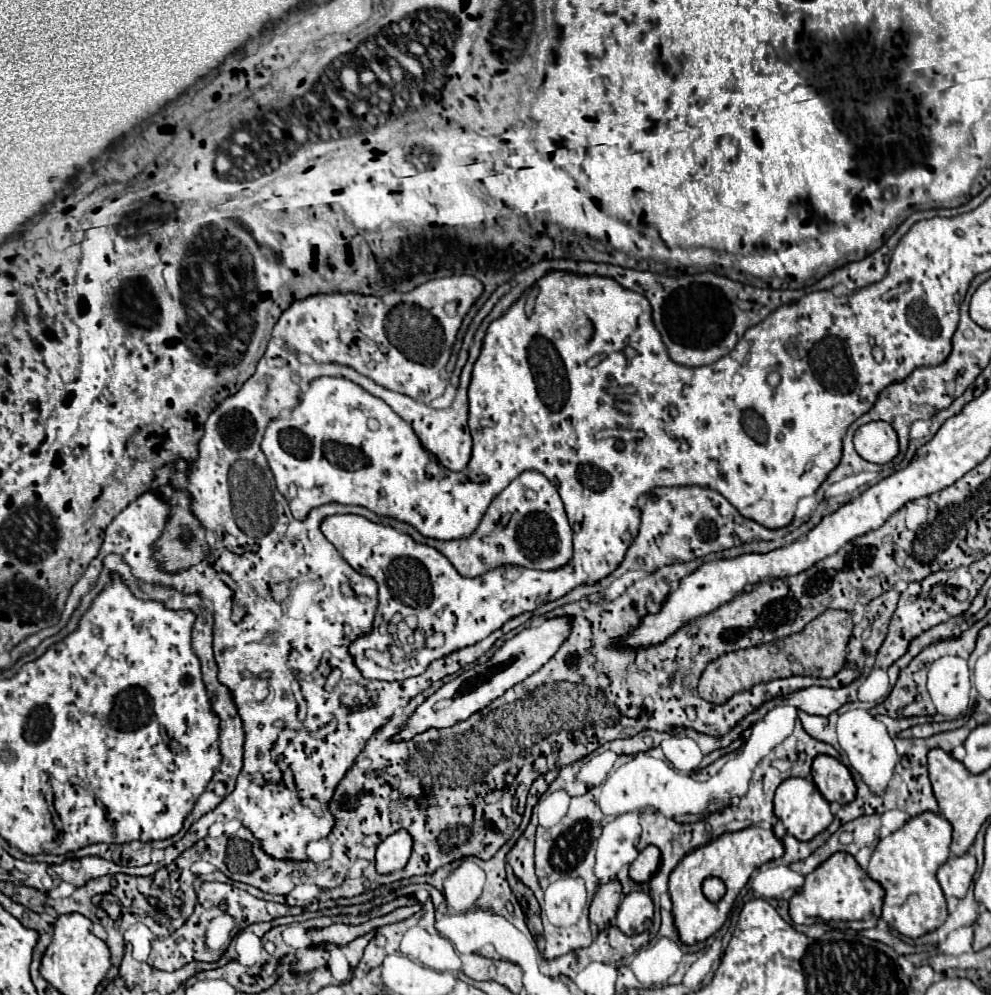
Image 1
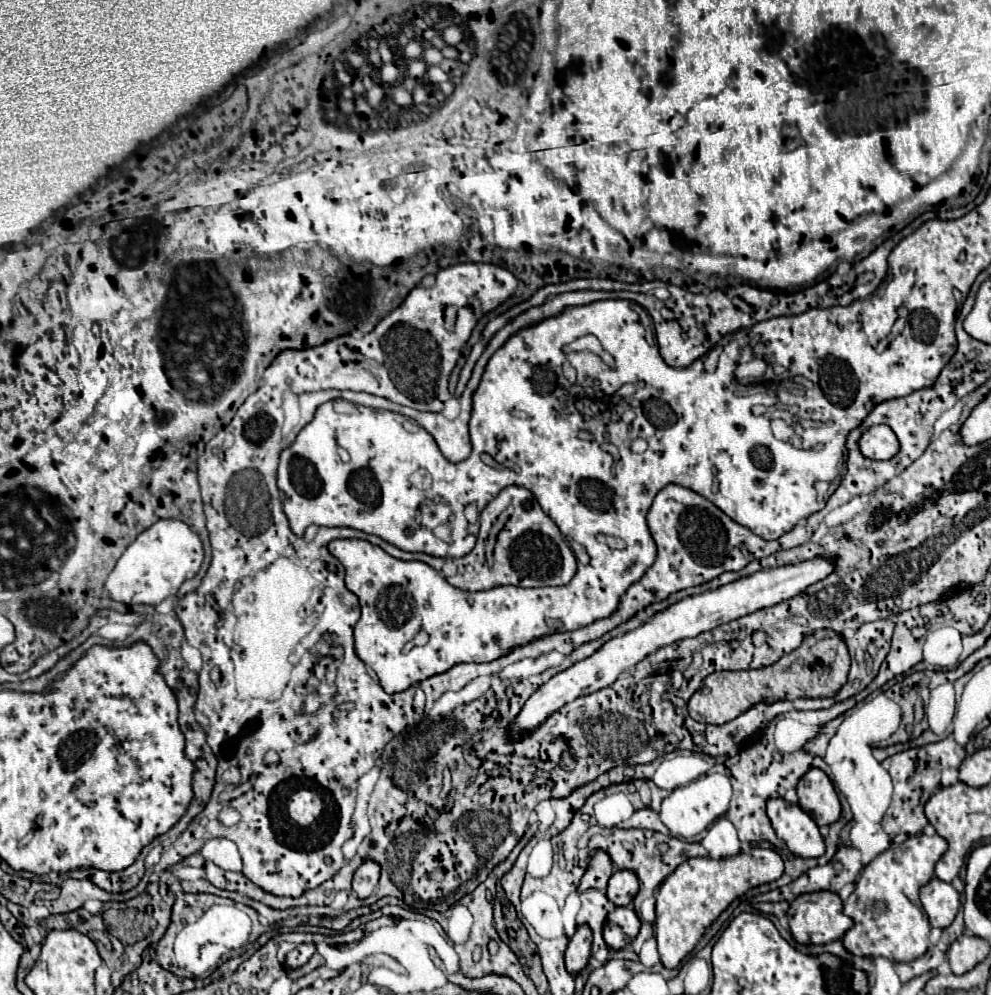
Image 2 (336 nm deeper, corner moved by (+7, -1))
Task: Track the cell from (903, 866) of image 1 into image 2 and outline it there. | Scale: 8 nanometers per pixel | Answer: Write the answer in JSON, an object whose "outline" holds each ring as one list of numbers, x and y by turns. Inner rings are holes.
{"outline":[[917,834,917,836,909,836,901,844,889,846,885,852,877,854,861,870,861,876,855,882,855,890,845,902,845,912,855,922,843,936,843,944,851,954,855,954,855,956,885,956,891,962,899,962,899,960,915,960,929,948,931,924,929,924,923,904,919,900,919,888,933,878,933,868,935,868,937,860,945,854,945,850,947,850,947,842,939,834,935,834,935,836]]}

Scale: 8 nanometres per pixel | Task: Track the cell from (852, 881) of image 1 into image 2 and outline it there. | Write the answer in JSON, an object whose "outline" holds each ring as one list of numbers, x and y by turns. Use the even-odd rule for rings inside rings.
{"outline":[[829,890,797,896,787,910,787,918,789,918,789,928,793,938,801,944,827,944,839,940,853,924,853,920,843,912,843,900,839,898,839,894]]}

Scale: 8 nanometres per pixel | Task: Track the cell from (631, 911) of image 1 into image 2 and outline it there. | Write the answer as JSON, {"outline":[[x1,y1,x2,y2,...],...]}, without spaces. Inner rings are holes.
{"outline":[[617,906,605,920,603,936,609,948,621,950,635,940,635,936,639,934,639,928,641,928,641,920,637,912,625,906]]}

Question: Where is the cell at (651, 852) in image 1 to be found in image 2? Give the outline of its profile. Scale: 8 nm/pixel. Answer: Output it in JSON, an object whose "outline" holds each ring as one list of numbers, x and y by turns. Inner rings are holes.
{"outline":[[615,870,609,878,607,898,617,906,627,906,639,892,639,878,633,870]]}

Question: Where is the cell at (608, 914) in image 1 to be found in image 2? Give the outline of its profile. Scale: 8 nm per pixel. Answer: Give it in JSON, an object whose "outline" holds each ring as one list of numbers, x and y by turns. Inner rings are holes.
{"outline":[[587,924,577,926,577,932,569,940,569,946,565,952,565,966,573,976,585,968,585,964,591,956,591,940,593,940,591,928]]}

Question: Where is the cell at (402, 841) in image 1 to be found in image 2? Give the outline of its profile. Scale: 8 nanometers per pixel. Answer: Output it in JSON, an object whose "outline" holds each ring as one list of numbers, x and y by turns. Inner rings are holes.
{"outline":[[365,860,353,876,353,890,359,894,359,898,367,898,375,892,377,882,379,882,379,874,381,874,381,866,373,860]]}

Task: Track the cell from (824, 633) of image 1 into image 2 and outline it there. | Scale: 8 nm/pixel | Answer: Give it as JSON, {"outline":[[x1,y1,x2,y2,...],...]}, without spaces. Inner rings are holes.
{"outline":[[815,630,809,634,803,644,795,650,777,660,771,666,763,666,757,670,723,670,713,672,703,680,703,688,699,688,687,708,689,716,703,724,725,724,737,718,741,712,757,704,759,700,793,700,799,696,809,698,823,698,835,696,839,688,847,682,849,674,849,652,845,640,835,630]]}

